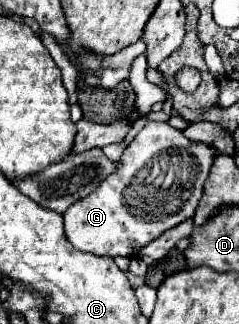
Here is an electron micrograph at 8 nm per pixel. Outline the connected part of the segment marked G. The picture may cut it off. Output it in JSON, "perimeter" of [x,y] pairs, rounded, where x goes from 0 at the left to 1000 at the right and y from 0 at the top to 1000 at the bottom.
{"perimeter":[[[607,380],[607,392],[573,410],[556,441],[515,466],[498,509],[464,546],[439,546],[397,596],[347,608],[305,627],[272,657],[272,731],[289,750],[339,775],[439,793],[573,793],[582,775],[674,731],[690,713],[732,694],[799,676],[816,664],[816,639],[849,602],[849,571],[866,534],[883,528],[883,497],[900,491],[900,460],[866,441],[782,429],[749,398],[699,380]]]}

